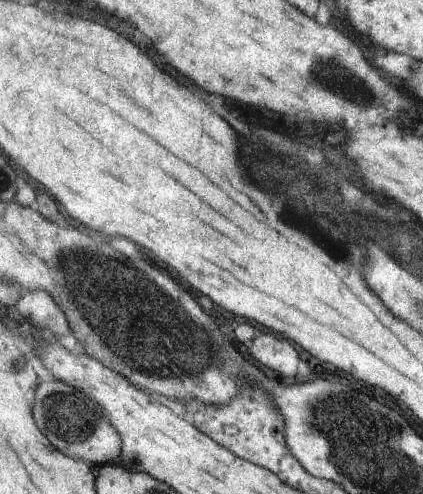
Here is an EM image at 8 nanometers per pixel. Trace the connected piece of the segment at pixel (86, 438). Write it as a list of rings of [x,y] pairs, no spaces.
[[[45,381],[37,391],[35,419],[41,431],[51,439],[51,443],[71,457],[81,457],[85,461],[97,463],[101,467],[108,463],[118,463],[121,455],[121,435],[111,425],[107,414],[101,407],[85,397],[83,391],[63,383],[63,381]]]

